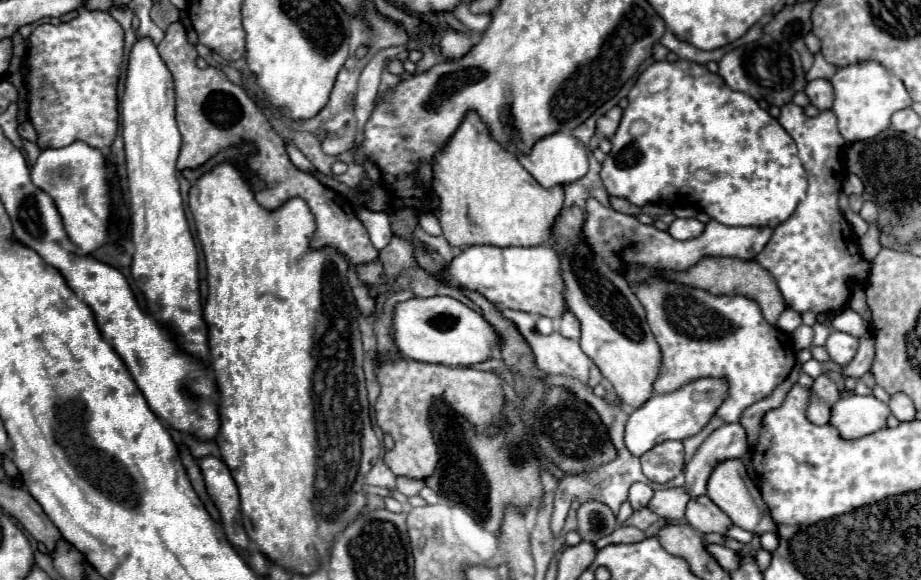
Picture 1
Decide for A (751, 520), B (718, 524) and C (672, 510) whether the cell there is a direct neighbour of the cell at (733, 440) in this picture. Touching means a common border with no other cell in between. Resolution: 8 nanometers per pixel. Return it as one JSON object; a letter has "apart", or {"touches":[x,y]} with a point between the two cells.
{"A":{"touches":[715,467]},"B":{"touches":[699,495]},"C":{"touches":[687,491]}}

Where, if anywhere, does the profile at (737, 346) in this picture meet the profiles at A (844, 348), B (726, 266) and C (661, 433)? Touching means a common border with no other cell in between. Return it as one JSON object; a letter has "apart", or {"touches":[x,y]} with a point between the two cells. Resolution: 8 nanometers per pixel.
{"A":"apart","B":{"touches":[726,295]},"C":{"touches":[695,380]}}

